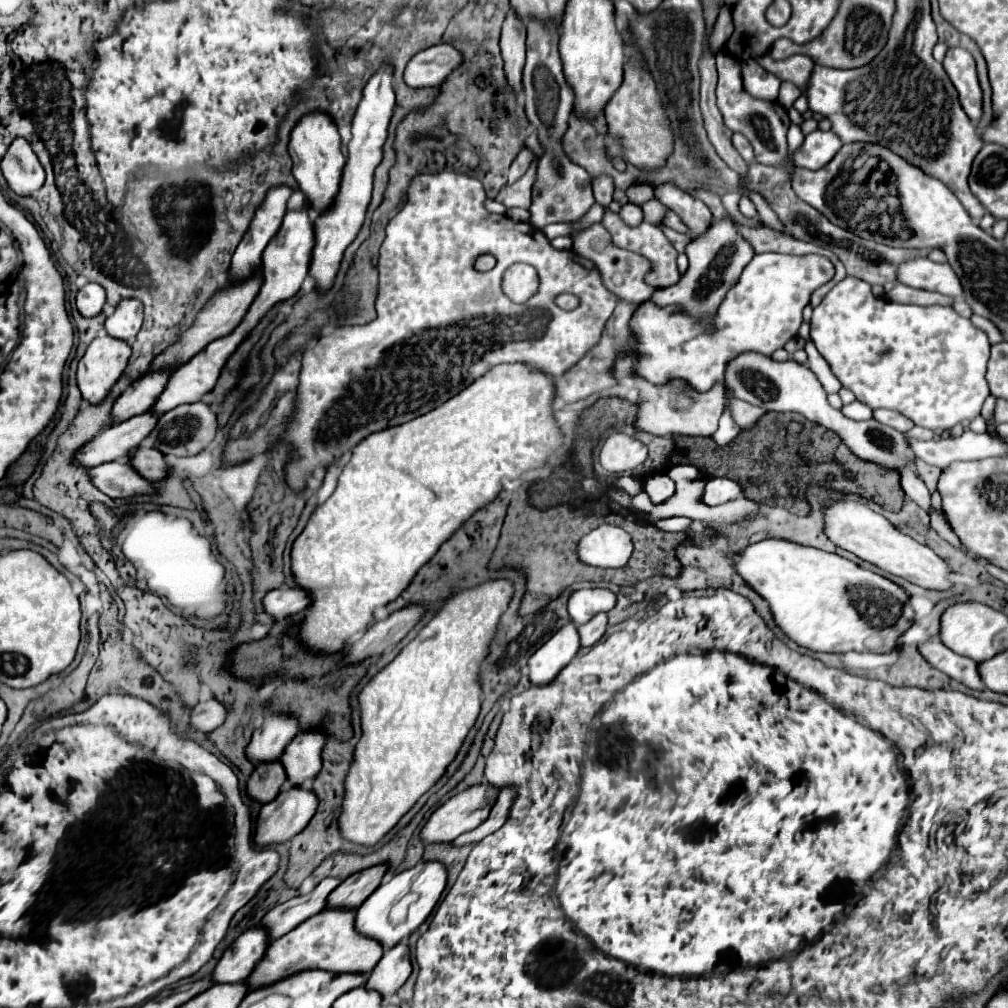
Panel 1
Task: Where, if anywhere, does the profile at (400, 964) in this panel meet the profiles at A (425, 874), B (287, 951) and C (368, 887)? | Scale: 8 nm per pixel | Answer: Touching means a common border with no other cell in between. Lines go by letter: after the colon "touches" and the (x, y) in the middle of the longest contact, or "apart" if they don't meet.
A: touches (396, 943)
B: touches (377, 962)
C: apart

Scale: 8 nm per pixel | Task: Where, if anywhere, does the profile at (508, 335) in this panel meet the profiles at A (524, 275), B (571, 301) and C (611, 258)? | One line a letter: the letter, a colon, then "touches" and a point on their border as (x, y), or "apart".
A: touches (537, 286)
B: touches (563, 308)
C: touches (598, 270)

